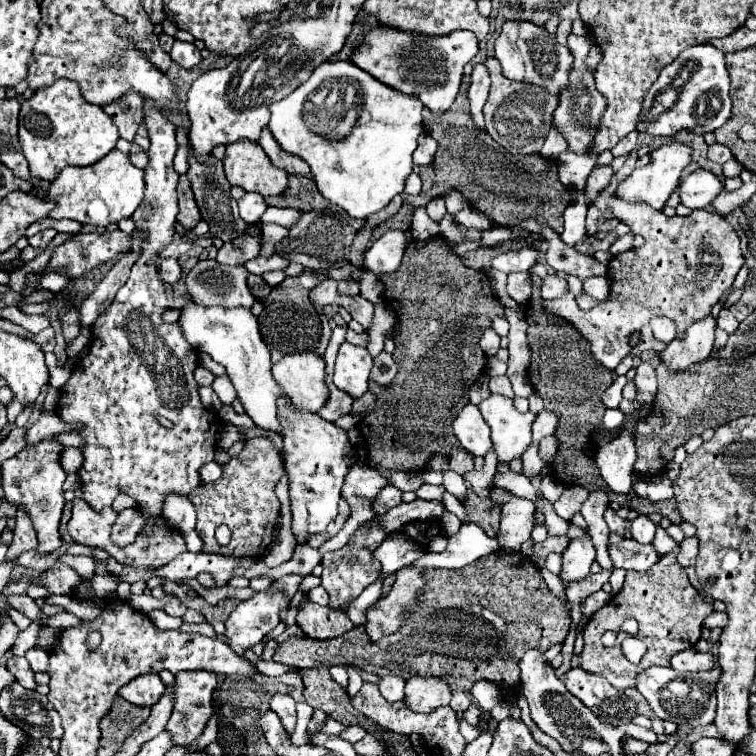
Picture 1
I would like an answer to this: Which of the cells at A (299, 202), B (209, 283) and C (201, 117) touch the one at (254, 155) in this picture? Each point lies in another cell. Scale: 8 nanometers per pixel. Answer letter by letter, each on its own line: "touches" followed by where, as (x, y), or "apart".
A: touches (282, 192)
B: apart
C: touches (241, 141)

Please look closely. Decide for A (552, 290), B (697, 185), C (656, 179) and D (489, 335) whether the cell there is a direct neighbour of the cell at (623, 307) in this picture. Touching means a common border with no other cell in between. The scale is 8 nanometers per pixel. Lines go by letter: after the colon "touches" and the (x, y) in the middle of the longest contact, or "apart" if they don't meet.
A: touches (555, 297)
B: touches (701, 209)
C: touches (637, 202)
D: apart

